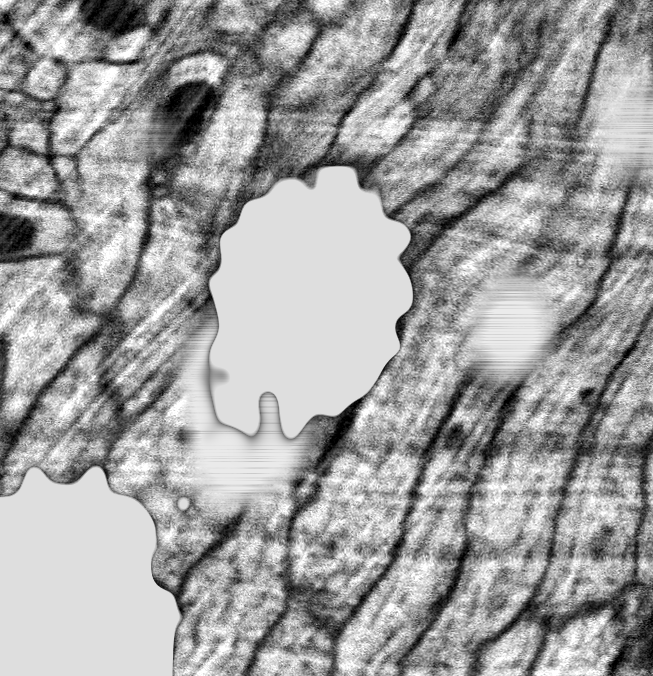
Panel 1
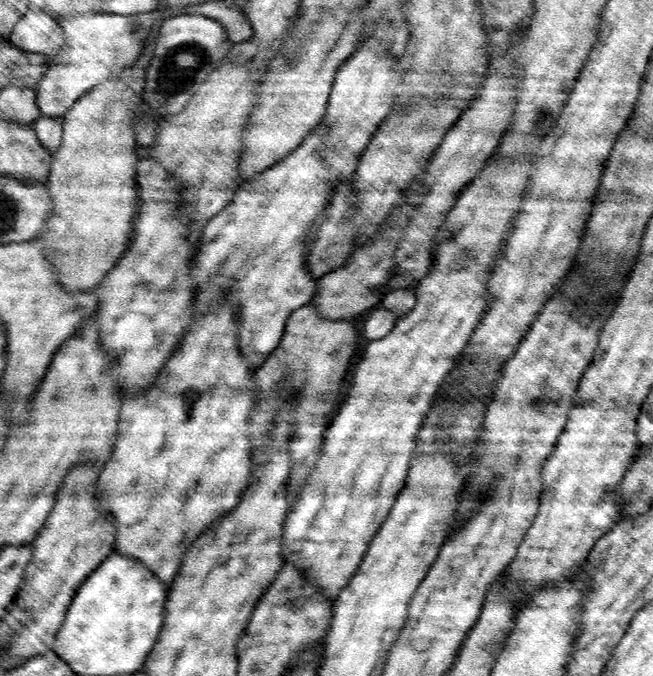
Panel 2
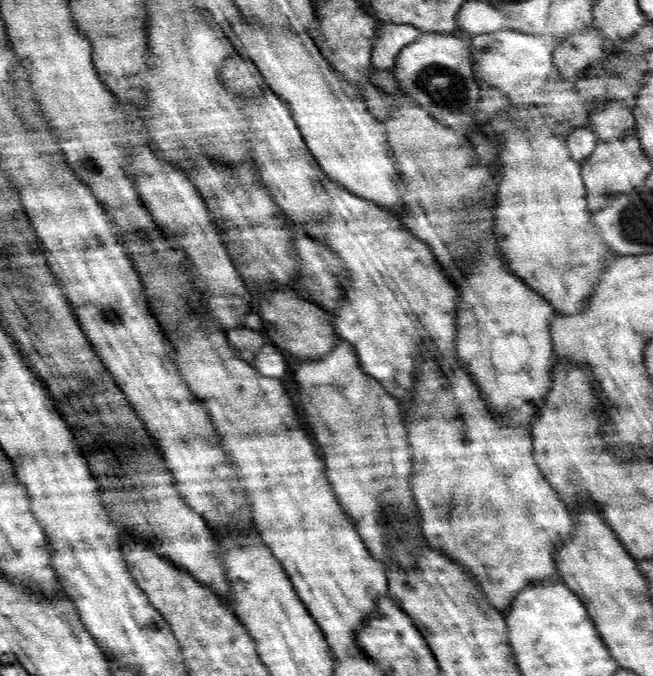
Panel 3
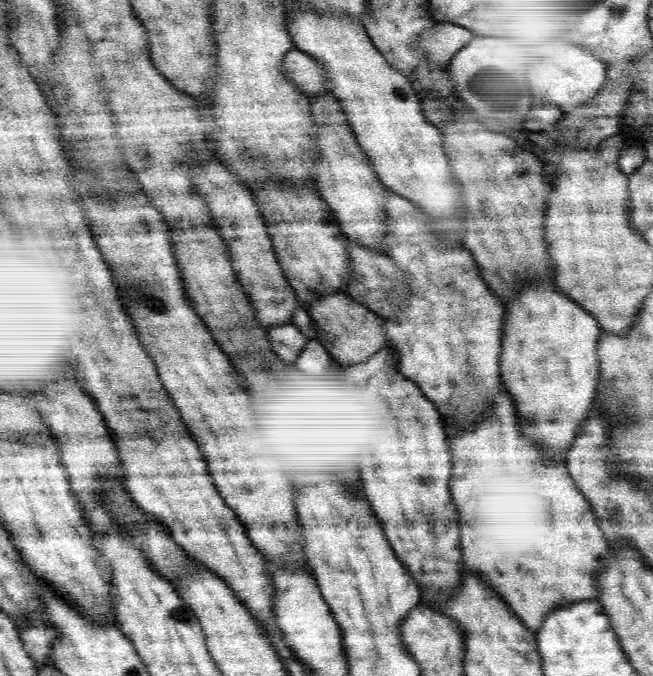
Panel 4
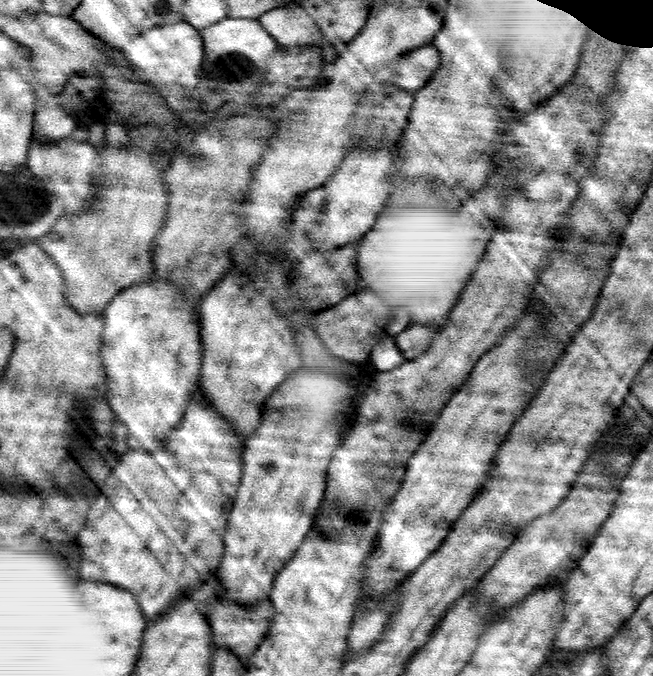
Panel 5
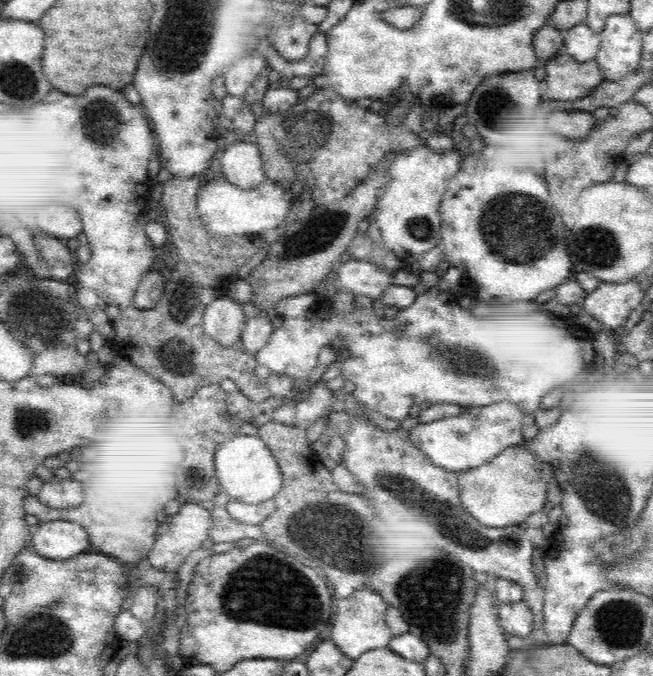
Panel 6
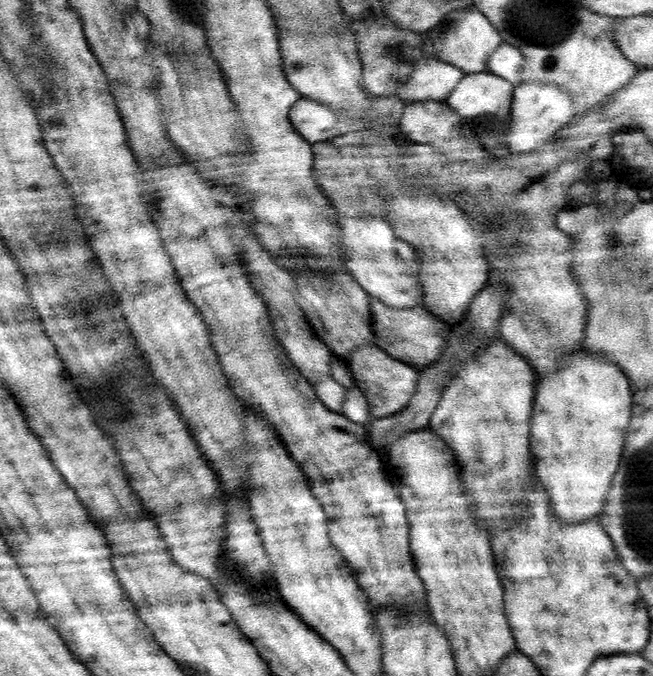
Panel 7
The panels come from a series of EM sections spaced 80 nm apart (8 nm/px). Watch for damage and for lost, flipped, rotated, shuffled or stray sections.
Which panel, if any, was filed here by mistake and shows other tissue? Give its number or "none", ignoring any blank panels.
6

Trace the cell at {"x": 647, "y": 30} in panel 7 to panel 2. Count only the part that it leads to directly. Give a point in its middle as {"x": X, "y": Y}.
{"x": 2, "y": 5}

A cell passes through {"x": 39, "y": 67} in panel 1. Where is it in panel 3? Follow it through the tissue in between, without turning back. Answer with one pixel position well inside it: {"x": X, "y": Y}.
{"x": 585, "y": 48}

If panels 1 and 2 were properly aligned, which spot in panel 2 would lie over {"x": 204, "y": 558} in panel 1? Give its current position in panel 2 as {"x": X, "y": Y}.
{"x": 205, "y": 527}

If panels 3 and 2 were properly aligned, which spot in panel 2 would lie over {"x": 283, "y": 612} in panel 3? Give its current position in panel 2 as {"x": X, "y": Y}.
{"x": 382, "y": 576}

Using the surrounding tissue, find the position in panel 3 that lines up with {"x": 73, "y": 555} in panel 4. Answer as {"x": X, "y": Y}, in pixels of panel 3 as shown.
{"x": 43, "y": 571}

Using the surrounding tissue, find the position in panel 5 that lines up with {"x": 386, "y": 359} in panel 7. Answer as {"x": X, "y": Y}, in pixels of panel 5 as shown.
{"x": 342, "y": 307}

